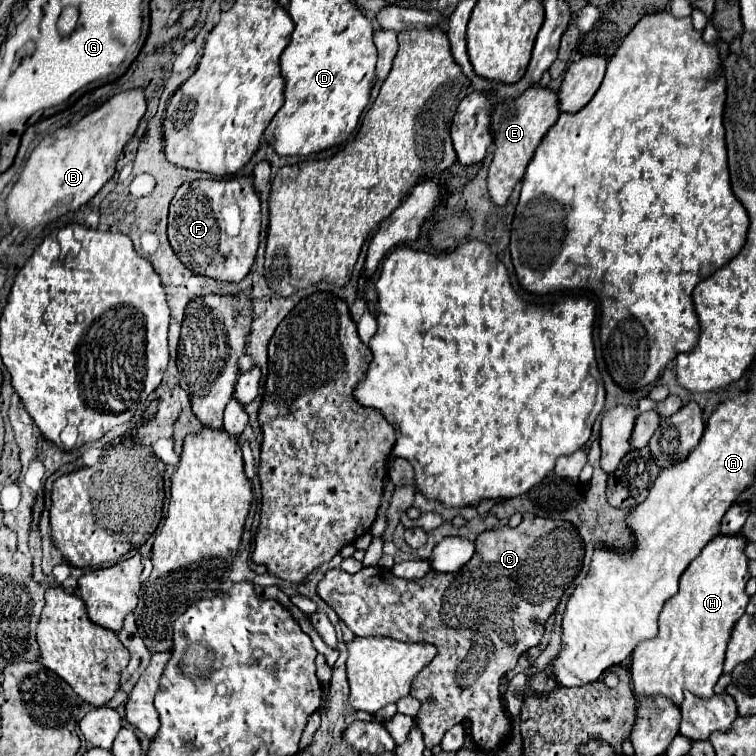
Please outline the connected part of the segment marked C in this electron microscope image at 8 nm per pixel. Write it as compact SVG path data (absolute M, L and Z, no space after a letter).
M524 513L518 527L504 525L478 535L472 561L456 573L438 575L428 571L422 579L406 581L392 575L392 571L384 567L362 567L354 575L336 567L324 575L316 591L320 599L326 601L358 637L424 641L438 649L432 663L412 681L410 691L410 695L422 703L416 725L422 729L428 749L440 745L444 733L452 725L460 723L460 719L468 719L472 723L474 743L484 751L498 751L510 739L512 731L510 717L500 701L500 679L516 667L520 655L540 643L546 619L556 611L560 597L580 573L582 559L584 541L570 521L544 519L534 513Z

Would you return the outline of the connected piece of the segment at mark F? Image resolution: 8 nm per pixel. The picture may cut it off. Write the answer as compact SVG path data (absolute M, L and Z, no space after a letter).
M234 177L234 179L196 179L184 183L170 203L168 217L168 239L180 261L194 273L208 275L220 281L240 281L250 273L254 257L258 251L260 237L260 197L254 189L254 177Z

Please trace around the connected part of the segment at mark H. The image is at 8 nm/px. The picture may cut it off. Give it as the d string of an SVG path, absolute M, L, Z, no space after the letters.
M716 535L700 555L686 567L680 577L680 589L674 597L664 603L658 621L658 635L650 641L642 641L632 653L632 683L634 691L642 697L668 697L676 707L684 701L684 691L690 691L702 699L710 699L714 695L714 685L722 675L726 647L732 635L734 623L744 615L748 605L748 595L744 591L748 581L748 557L744 555L746 539L738 535Z

